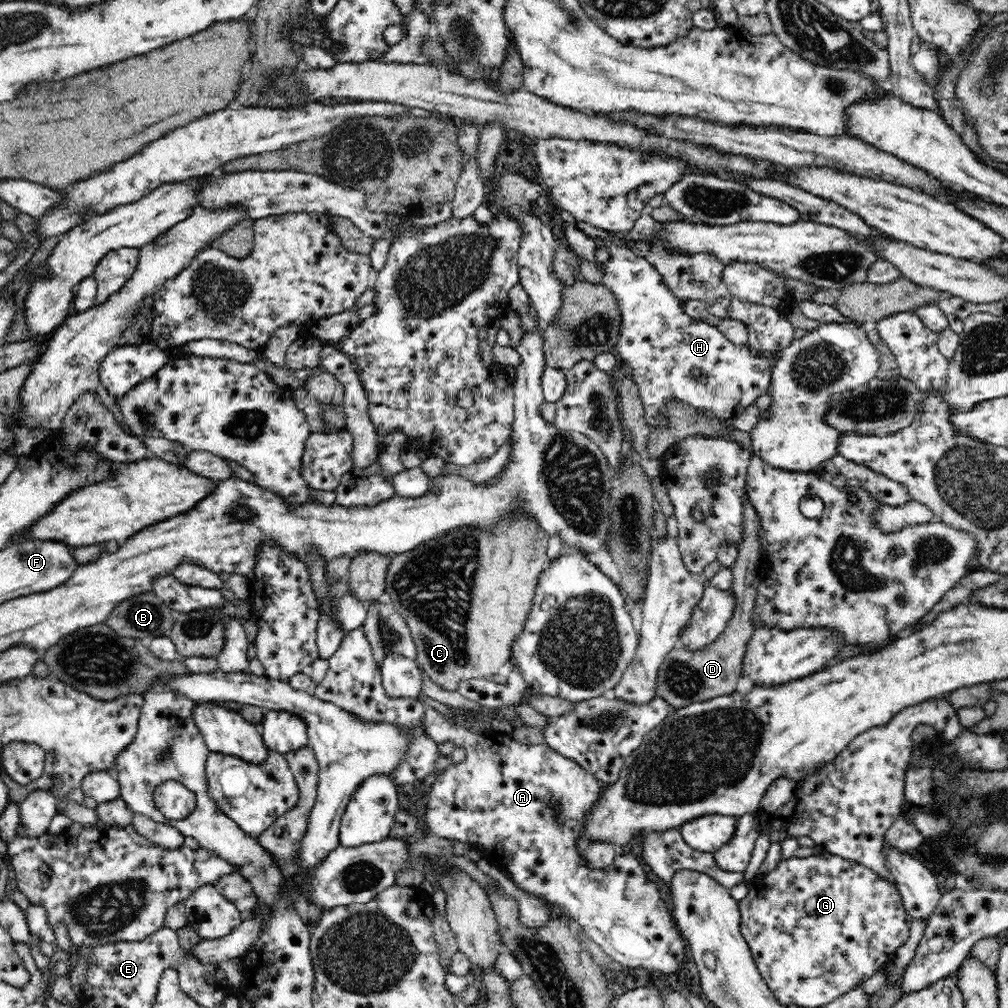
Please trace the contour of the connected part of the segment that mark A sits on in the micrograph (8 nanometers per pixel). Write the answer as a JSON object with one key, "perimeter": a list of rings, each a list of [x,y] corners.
{"perimeter":[[[432,707],[424,712],[423,728],[436,744],[452,741],[454,746],[464,747],[466,756],[463,762],[452,763],[435,776],[424,813],[430,835],[479,846],[482,858],[499,867],[519,889],[542,897],[550,906],[561,908],[604,954],[628,970],[641,972],[646,968],[674,974],[690,962],[690,950],[682,933],[678,932],[674,914],[670,914],[660,886],[648,880],[640,858],[630,854],[618,856],[606,868],[594,869],[586,868],[586,863],[578,854],[570,854],[572,820],[580,816],[580,808],[584,808],[584,804],[588,804],[588,800],[592,800],[602,786],[602,782],[591,772],[570,757],[556,753],[546,743],[526,745],[513,739],[511,734],[473,733],[452,723]]]}

